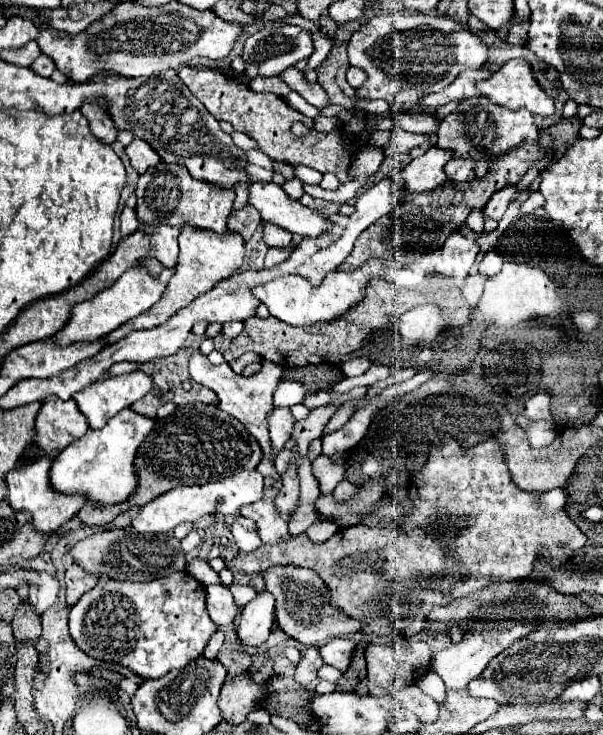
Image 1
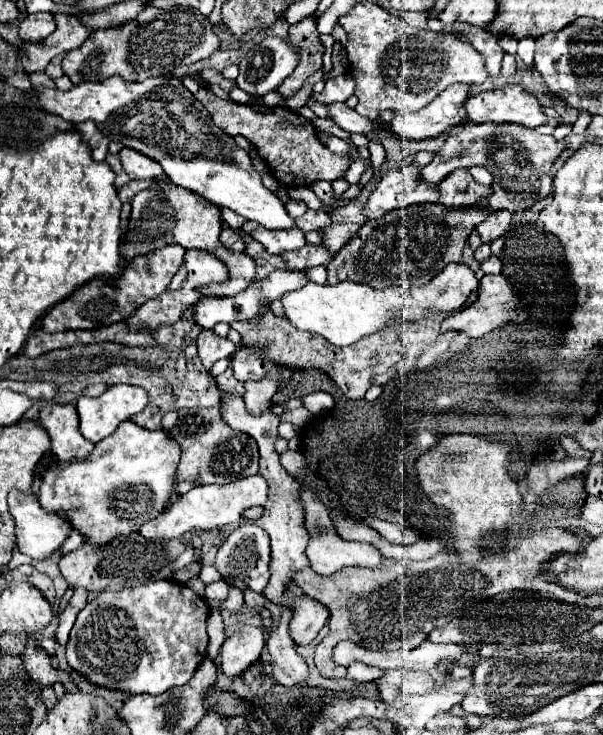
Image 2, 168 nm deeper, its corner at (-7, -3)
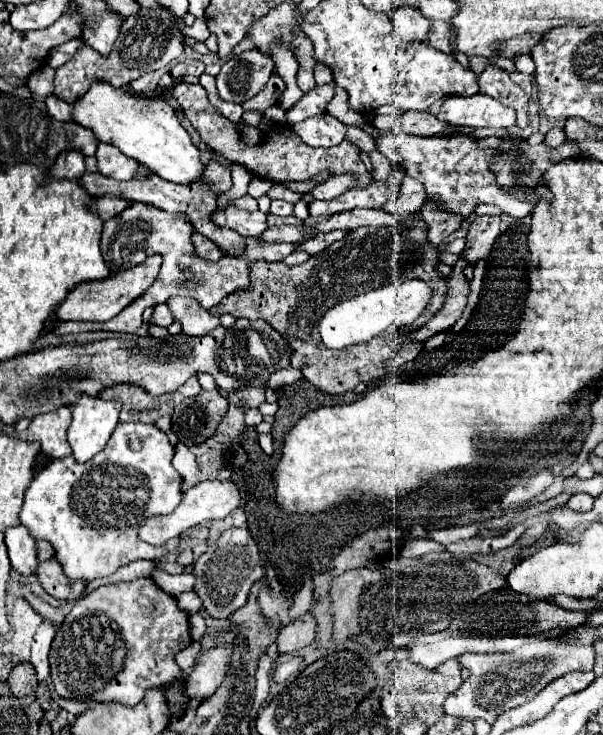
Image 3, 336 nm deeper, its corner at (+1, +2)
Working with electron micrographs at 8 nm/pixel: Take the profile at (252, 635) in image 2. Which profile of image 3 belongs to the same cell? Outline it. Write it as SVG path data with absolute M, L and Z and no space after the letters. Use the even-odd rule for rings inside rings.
M216 645L208 651L204 651L196 665L192 667L190 675L186 677L184 691L186 697L204 701L214 695L220 681L224 679L224 673L228 671L228 645Z

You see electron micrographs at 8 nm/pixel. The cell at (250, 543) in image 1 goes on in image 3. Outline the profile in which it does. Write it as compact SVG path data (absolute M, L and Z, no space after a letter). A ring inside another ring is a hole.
M248 527L226 529L220 539L212 547L208 547L208 551L194 563L192 573L196 573L194 593L202 599L202 607L206 609L206 613L212 619L228 619L246 603L252 583L264 575L260 551Z

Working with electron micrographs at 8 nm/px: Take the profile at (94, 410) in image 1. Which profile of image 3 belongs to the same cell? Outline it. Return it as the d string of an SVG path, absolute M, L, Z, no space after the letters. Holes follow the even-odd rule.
M80 395L80 399L72 405L72 423L68 427L68 443L78 463L88 461L106 447L112 429L118 425L118 413L120 413L120 401L104 401L100 397Z

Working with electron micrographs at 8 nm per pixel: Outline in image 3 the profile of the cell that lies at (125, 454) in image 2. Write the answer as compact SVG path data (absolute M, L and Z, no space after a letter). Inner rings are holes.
M118 423L106 449L94 455L86 463L76 463L72 457L56 459L42 469L30 483L24 495L24 505L18 513L20 525L24 525L32 539L44 539L54 547L54 557L62 565L64 575L70 581L92 581L98 577L112 575L118 567L128 565L136 559L160 559L170 553L178 553L180 537L170 539L166 545L148 545L138 537L140 525L154 515L172 513L182 501L182 477L172 467L174 447L168 435L156 425L144 423Z

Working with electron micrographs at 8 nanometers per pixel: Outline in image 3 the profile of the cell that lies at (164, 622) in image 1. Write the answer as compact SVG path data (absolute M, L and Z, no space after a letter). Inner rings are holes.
M152 579L100 585L74 603L56 631L48 655L52 685L62 699L114 701L134 707L148 689L166 685L180 675L174 657L190 643L188 615Z

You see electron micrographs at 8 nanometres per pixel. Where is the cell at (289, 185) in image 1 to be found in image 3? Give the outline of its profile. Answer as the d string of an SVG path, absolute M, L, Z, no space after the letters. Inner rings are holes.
M272 201L272 205L270 205L270 213L272 215L282 215L282 217L292 215L292 209L294 209L294 205L286 203L286 201Z

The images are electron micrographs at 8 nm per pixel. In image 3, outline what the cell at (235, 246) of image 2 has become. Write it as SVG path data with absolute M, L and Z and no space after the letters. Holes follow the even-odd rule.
M198 233L192 235L192 245L196 249L196 255L202 257L202 259L206 259L206 261L218 261L222 257L220 249L210 239L204 239Z

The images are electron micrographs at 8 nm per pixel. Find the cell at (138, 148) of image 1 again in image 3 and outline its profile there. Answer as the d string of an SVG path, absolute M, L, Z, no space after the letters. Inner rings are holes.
M104 143L98 145L96 159L98 159L98 173L100 175L120 179L120 181L132 179L138 169L138 161L124 157L124 153L120 153L120 149L116 149L112 145L104 145Z

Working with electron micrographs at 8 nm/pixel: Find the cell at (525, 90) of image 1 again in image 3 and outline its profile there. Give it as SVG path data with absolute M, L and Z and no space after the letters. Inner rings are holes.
M476 93L472 97L448 97L440 111L436 113L436 117L452 127L470 127L470 129L478 129L478 127L496 127L496 129L508 129L516 123L516 111L510 107L504 107L500 101Z

